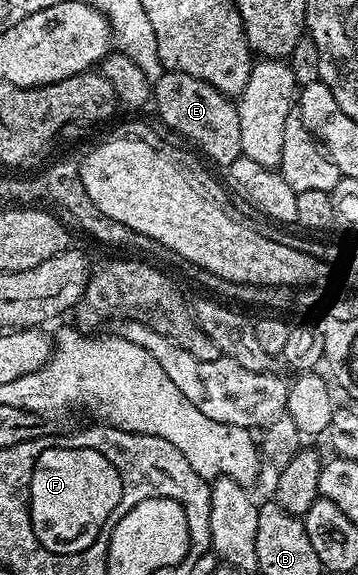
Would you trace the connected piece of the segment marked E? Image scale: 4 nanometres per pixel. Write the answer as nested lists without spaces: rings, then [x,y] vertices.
[[[164,70],[153,84],[154,104],[164,126],[192,140],[207,160],[228,166],[241,155],[241,122],[236,101],[222,96],[209,82],[201,82],[193,74]]]

